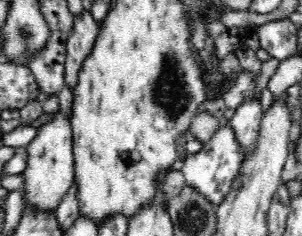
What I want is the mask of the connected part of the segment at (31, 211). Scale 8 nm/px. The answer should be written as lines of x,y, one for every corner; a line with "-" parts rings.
57,111
53,120
42,125
36,141
32,141
28,149
28,167
22,171
25,181
22,194
24,217
46,218
56,216
62,199
68,195
74,178
73,140
69,120

